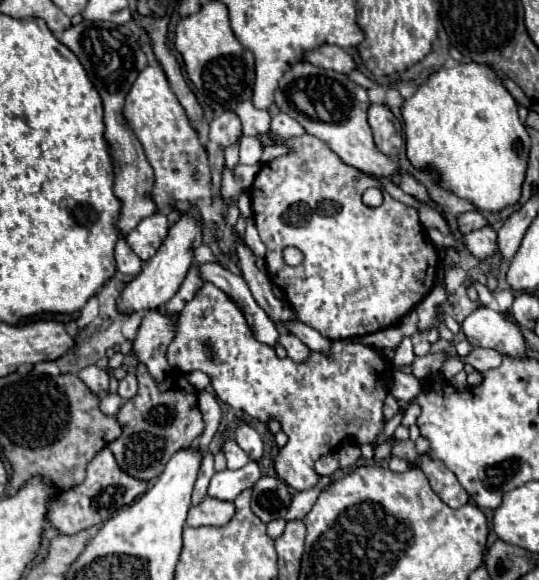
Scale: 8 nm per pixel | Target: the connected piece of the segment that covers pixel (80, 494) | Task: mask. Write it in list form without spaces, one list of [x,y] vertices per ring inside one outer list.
[[[102,448],[96,454],[96,458],[88,464],[86,480],[74,490],[62,494],[62,498],[56,498],[54,502],[50,502],[46,518],[60,534],[76,534],[80,530],[106,522],[106,518],[110,518],[112,512],[134,502],[134,498],[144,494],[146,488],[148,488],[148,482],[138,482],[136,478],[130,478],[126,472],[118,468],[110,448]]]

